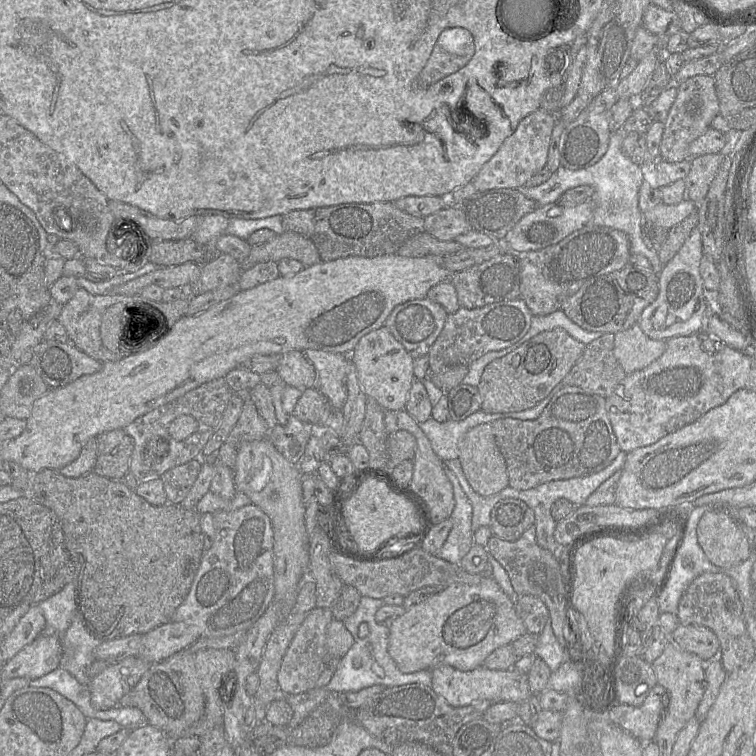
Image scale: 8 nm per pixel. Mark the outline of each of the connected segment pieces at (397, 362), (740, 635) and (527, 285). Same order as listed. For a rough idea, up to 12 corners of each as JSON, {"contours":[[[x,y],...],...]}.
{"contours":[[[385,326],[350,352],[358,381],[385,411],[405,409],[414,359]],[[703,573],[683,593],[679,624],[720,642],[727,673],[754,659],[743,605],[725,573]],[[588,224],[520,255],[533,316],[625,267],[624,232]]]}

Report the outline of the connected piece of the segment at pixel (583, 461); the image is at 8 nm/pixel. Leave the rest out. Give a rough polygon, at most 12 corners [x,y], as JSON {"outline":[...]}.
{"outline":[[558,391],[491,425],[516,490],[597,473],[621,451],[606,398]]}

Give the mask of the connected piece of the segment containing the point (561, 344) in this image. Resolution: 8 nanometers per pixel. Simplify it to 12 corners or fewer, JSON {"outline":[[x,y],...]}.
{"outline":[[564,329],[543,331],[491,361],[480,409],[530,409],[585,349]]}

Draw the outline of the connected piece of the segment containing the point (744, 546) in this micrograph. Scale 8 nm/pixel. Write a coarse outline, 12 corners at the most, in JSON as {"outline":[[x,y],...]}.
{"outline":[[720,509],[703,514],[697,538],[721,568],[752,553],[749,531]]}

